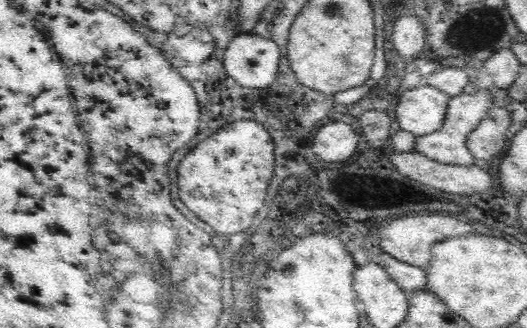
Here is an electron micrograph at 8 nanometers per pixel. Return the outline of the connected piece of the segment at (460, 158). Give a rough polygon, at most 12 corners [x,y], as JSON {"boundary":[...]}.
{"boundary":[[488,89],[451,97],[442,126],[414,150],[449,165],[476,159],[466,138],[493,106]]}

